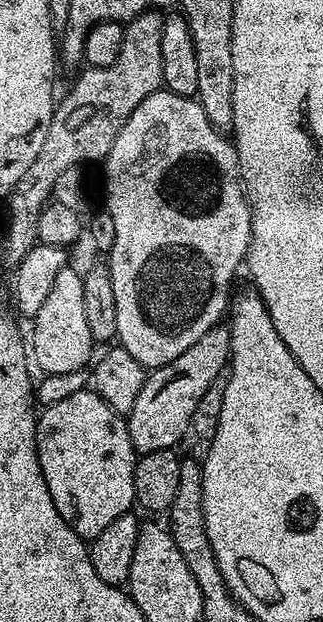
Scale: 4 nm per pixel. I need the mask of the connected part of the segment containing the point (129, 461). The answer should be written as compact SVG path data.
M85 388L68 395L68 399L60 399L60 403L45 406L37 414L36 420L36 447L40 471L44 471L44 483L48 483L48 495L52 495L52 503L56 503L56 511L60 511L64 523L68 523L68 527L72 527L78 537L98 537L108 523L135 508L136 454L123 414L115 413L108 407L108 403L104 403L104 399L100 399L98 393Z

